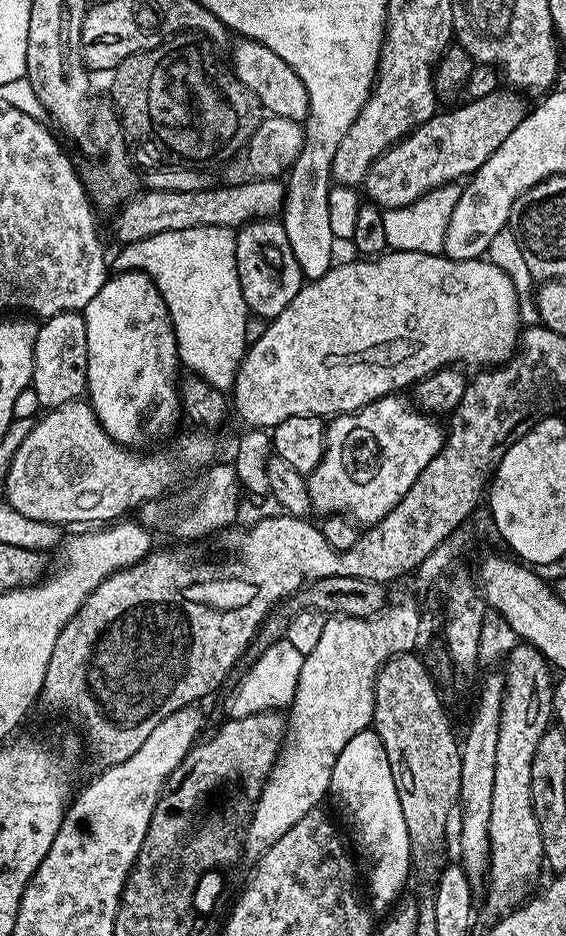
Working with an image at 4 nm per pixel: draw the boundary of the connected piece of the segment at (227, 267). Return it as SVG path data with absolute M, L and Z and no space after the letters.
M199 224L186 230L174 230L173 232L163 232L160 236L149 236L148 239L139 241L139 248L139 267L147 272L148 277L155 282L157 290L162 294L162 298L168 307L168 313L176 331L176 351L178 353L179 363L183 367L185 364L188 367L187 371L189 373L200 376L208 387L215 389L220 394L227 393L231 389L233 382L236 381L236 370L244 358L246 341L249 339L248 320L250 321L250 313L246 302L242 298L242 286L240 285L238 270L236 269L236 232L233 229L223 228L222 226L202 226Z

